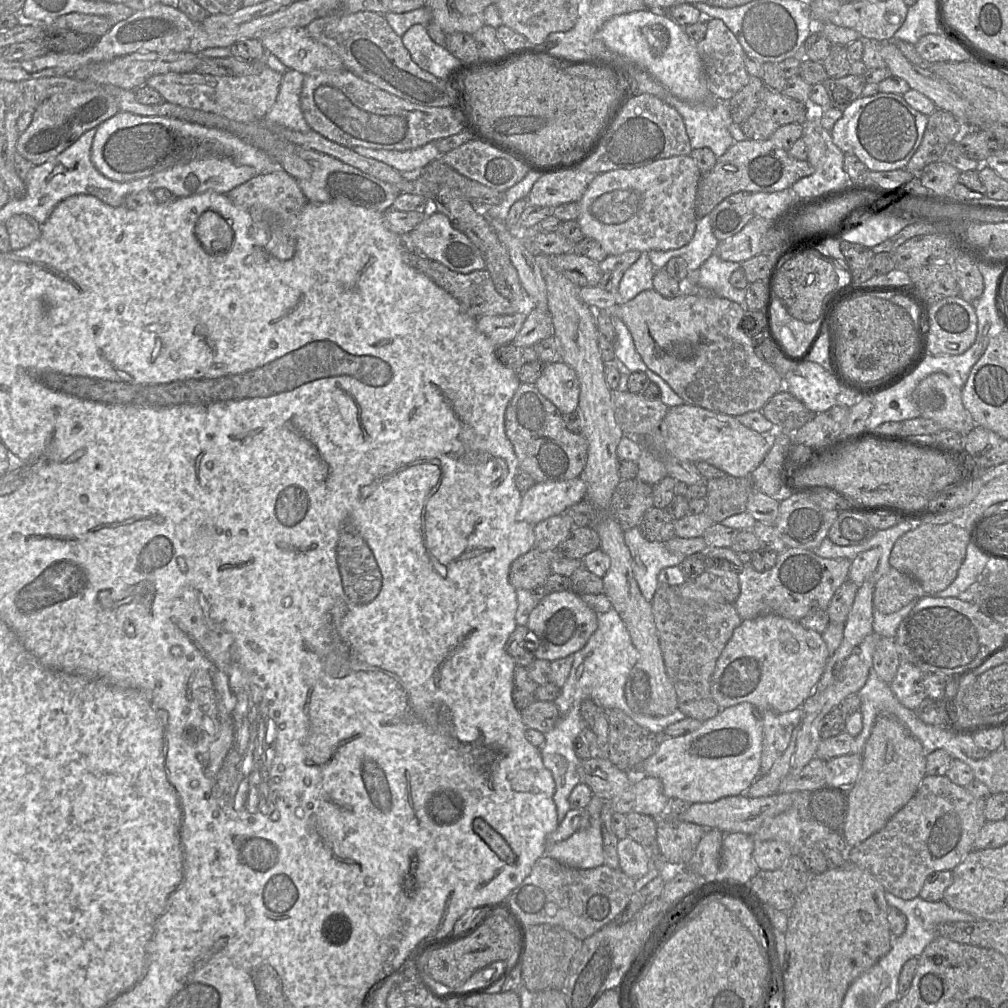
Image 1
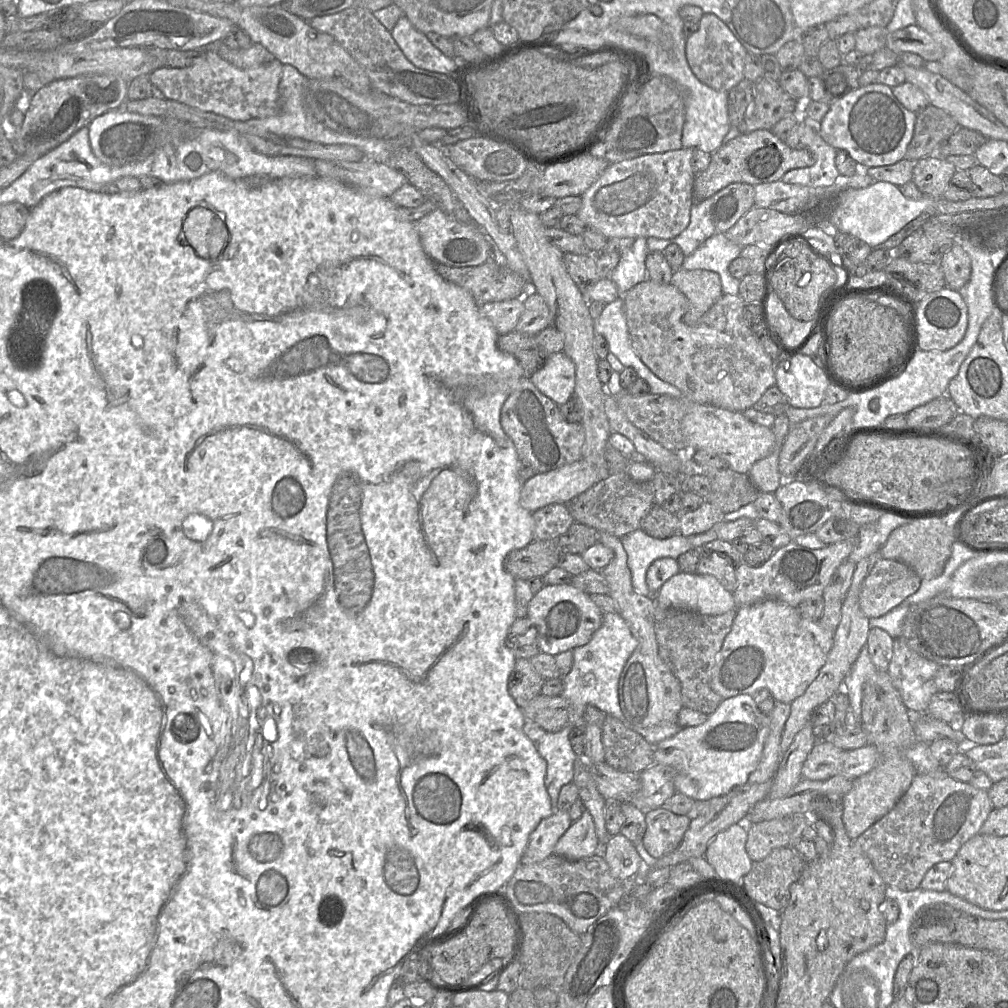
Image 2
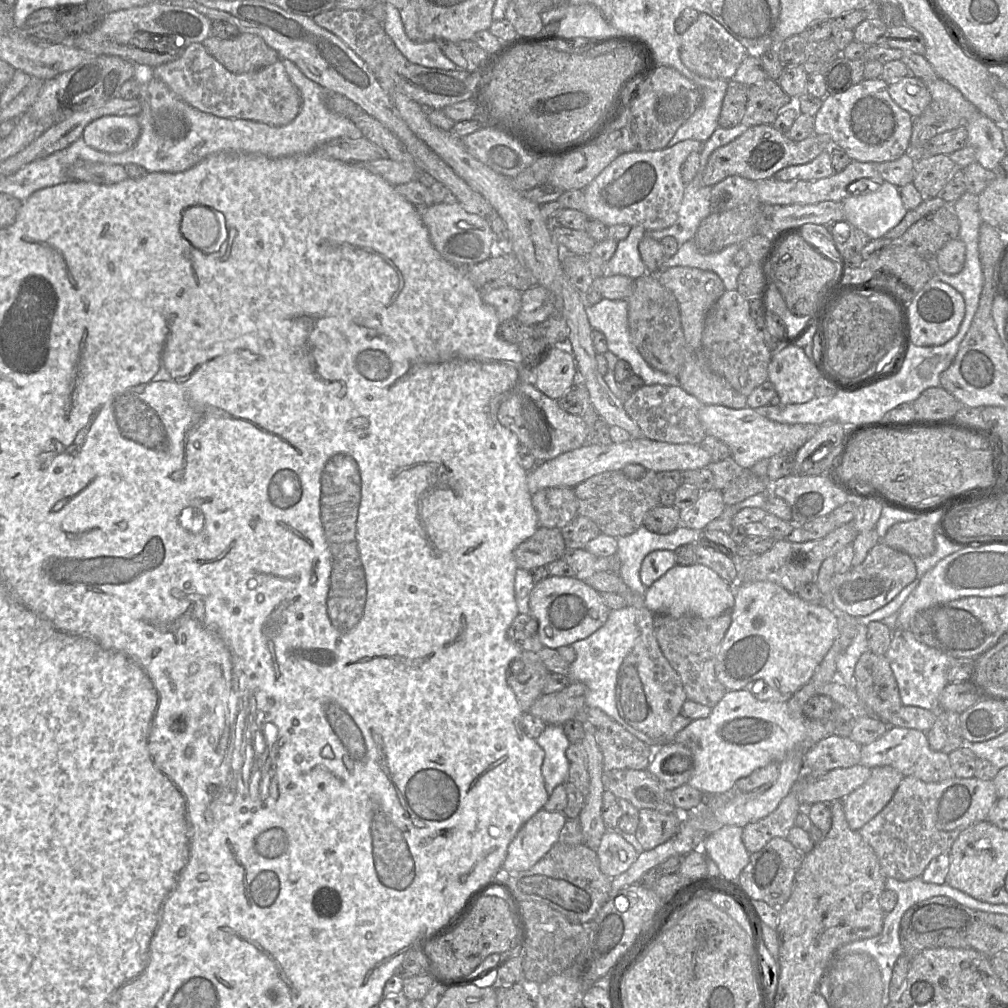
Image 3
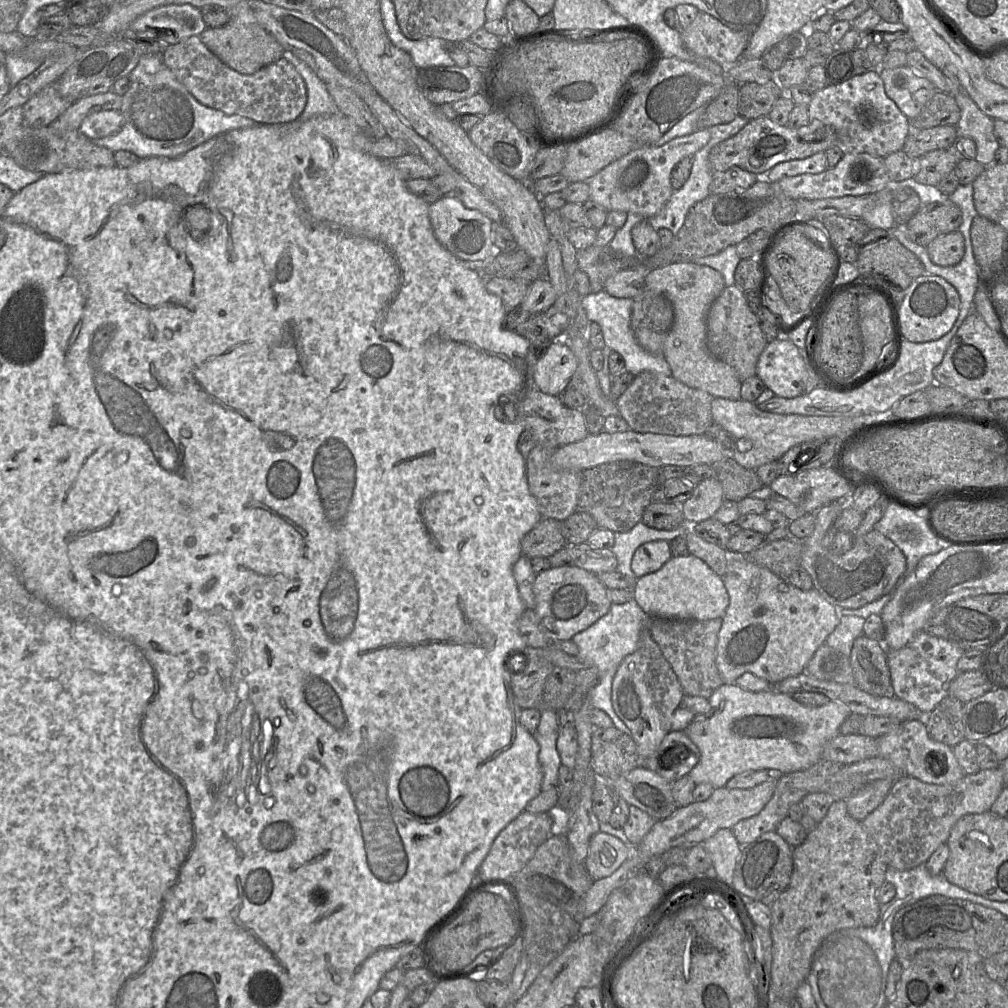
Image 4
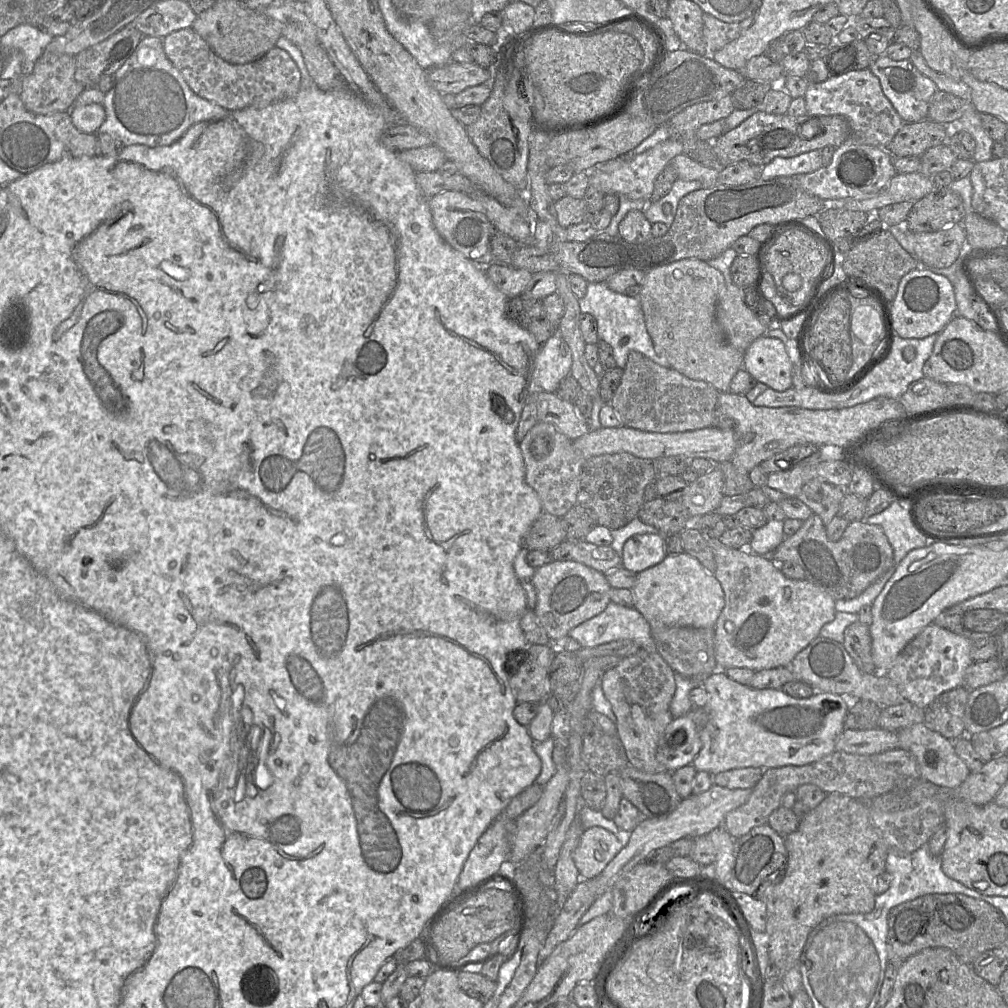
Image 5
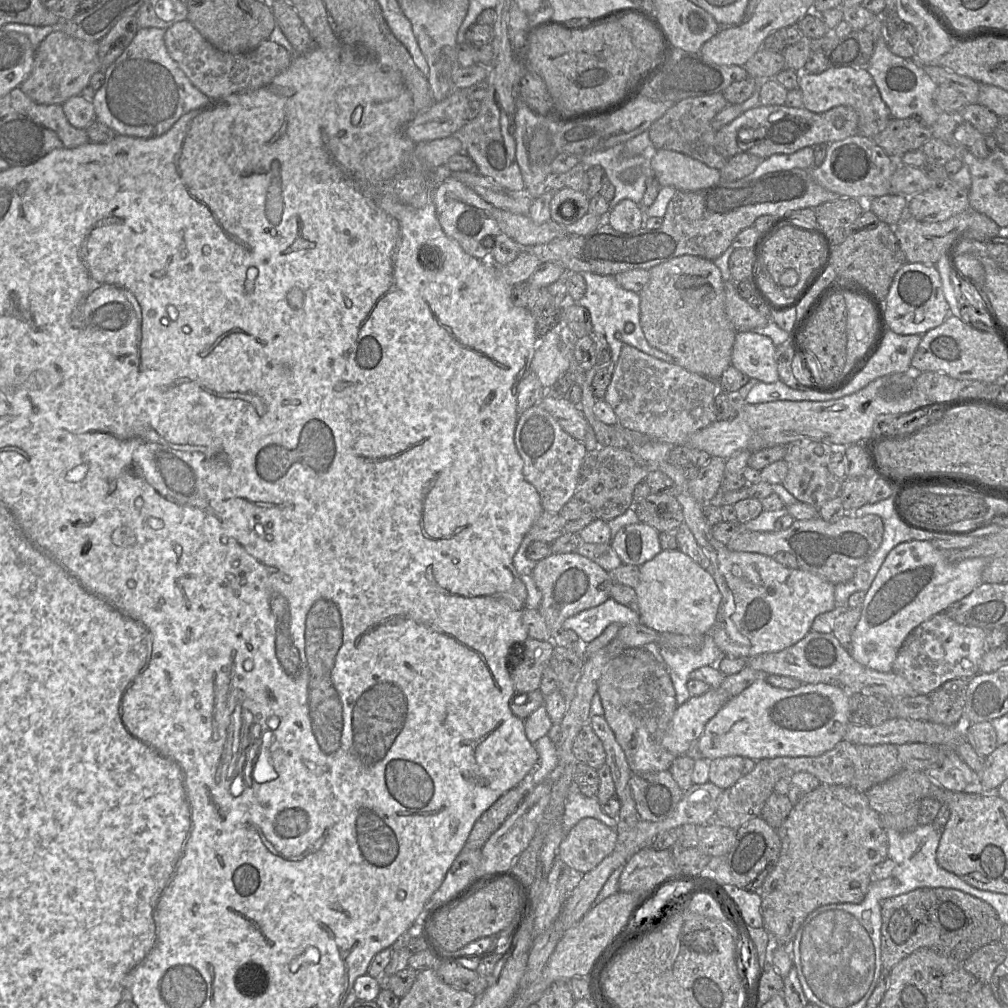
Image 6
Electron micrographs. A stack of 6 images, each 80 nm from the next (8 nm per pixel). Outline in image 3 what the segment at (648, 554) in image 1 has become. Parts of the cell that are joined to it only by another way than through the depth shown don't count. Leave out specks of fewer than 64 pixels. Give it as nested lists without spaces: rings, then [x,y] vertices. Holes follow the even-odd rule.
[[[680,524],[669,534],[656,534],[641,525],[627,536],[617,537],[617,552],[614,555],[618,563],[618,574],[624,583],[634,592],[644,596],[646,587],[640,579],[640,569],[644,558],[655,550],[675,551],[678,547],[695,544],[698,531]]]

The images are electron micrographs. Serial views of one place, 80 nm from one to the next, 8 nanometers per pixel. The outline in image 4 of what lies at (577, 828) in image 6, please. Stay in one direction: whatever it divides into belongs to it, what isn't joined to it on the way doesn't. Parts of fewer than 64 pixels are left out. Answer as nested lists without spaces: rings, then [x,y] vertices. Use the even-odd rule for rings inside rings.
[[[599,831],[592,836],[584,866],[595,881],[612,875],[628,858],[630,848],[619,838]]]

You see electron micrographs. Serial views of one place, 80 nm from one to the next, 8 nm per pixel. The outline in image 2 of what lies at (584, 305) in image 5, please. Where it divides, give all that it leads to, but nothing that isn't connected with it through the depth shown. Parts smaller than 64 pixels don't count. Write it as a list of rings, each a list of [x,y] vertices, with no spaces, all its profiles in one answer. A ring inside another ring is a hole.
[[[618,297],[615,301],[604,306],[600,317],[594,320],[594,329],[596,333],[606,338],[610,352],[625,367],[633,368],[638,376],[648,383],[652,393],[669,395],[675,399],[683,398],[677,387],[661,380],[634,351],[628,332],[623,298]]]

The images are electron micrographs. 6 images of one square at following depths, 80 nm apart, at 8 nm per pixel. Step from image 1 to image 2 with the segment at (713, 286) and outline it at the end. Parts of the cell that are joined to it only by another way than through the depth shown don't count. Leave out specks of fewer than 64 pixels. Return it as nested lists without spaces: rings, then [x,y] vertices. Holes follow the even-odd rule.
[[[715,233],[692,254],[685,256],[685,270],[708,270],[719,275],[723,294],[739,295],[740,280],[729,272],[730,263],[740,256],[742,247],[729,240],[726,234]]]

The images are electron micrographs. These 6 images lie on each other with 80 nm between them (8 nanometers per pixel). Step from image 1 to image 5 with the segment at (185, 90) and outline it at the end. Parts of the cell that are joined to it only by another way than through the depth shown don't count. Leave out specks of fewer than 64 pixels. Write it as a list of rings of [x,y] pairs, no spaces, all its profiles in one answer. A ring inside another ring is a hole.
[[[192,27],[171,32],[162,39],[164,52],[198,96],[233,112],[247,107],[264,108],[294,97],[301,88],[297,65],[285,50],[275,46],[260,59],[246,64],[231,64],[214,53]]]

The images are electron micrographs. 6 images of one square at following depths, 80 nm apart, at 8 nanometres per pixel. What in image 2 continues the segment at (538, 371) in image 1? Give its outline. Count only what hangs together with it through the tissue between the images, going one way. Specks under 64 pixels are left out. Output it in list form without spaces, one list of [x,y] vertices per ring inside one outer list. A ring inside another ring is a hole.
[[[516,329],[499,335],[497,346],[500,351],[515,357],[523,369],[526,379],[532,376],[543,366],[547,356],[536,341],[536,337],[517,331]]]

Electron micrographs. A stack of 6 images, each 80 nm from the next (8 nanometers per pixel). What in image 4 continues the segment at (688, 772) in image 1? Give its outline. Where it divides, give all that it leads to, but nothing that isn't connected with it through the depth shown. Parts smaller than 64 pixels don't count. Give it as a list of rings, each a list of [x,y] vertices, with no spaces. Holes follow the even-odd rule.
[[[723,683],[708,701],[710,711],[694,715],[684,732],[700,751],[699,761],[689,776],[695,784],[709,783],[714,788],[725,787],[732,777],[749,770],[766,769],[779,776],[813,766],[821,759],[825,744],[839,734],[840,725],[851,713],[848,706],[839,701],[830,700],[818,707],[805,706],[789,694],[774,690],[751,692],[736,683]]]

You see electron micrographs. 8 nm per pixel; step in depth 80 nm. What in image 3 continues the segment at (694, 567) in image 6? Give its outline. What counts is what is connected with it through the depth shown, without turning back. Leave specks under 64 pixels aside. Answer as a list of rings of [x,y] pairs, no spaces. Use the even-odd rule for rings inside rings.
[[[677,563],[646,589],[644,600],[646,607],[655,614],[674,617],[690,615],[709,619],[731,611],[735,595],[733,586],[711,568],[697,563],[687,566]]]

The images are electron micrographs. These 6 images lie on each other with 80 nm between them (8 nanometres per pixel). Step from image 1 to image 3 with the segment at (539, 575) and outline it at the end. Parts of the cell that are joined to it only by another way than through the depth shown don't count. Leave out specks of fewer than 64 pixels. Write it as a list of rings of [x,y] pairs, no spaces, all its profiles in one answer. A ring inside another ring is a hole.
[[[538,527],[535,533],[514,550],[517,567],[532,571],[561,559],[565,542],[558,528]]]

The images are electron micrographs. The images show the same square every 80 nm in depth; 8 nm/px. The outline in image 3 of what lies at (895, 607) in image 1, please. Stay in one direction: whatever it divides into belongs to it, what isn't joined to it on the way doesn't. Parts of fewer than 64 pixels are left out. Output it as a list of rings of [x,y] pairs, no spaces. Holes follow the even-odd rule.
[[[880,540],[864,561],[847,572],[835,573],[831,579],[831,596],[835,611],[851,616],[868,616],[891,602],[900,592],[918,581],[914,560],[908,554],[895,550]]]

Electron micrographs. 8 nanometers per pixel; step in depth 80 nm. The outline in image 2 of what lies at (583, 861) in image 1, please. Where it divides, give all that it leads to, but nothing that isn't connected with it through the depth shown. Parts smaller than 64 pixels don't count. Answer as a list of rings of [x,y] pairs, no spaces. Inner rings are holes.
[[[586,810],[580,819],[574,821],[554,847],[553,854],[569,860],[580,860],[600,852],[595,824]]]

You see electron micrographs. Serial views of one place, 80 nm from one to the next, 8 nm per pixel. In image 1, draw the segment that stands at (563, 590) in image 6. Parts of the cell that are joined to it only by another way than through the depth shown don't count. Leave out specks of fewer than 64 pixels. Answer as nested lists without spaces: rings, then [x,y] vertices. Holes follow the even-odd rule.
[[[572,590],[548,593],[530,613],[527,624],[536,643],[535,658],[553,662],[584,648],[598,628],[598,615]]]

